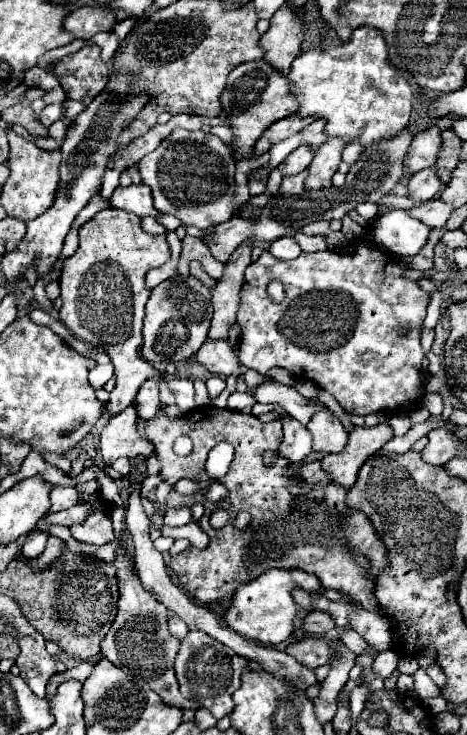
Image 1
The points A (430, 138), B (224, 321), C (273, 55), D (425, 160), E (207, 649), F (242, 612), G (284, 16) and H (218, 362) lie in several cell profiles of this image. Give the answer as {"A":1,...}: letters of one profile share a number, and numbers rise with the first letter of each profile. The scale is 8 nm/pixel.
{"A":1,"B":2,"C":3,"D":1,"E":4,"F":5,"G":3,"H":6}

